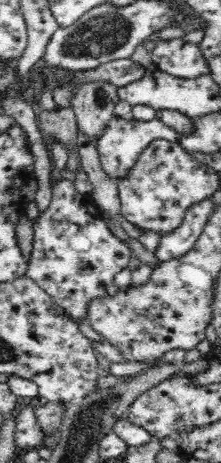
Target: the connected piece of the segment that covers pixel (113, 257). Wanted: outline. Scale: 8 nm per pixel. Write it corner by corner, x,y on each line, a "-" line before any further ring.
61,177
52,186
52,198
48,208
41,212
33,221
32,256
27,260
25,276
39,284
58,308
62,308
74,322
84,320
91,301
105,297
114,297
119,289
114,284
118,272
128,267
132,251
116,236
108,224
101,218
101,211
93,201
91,193
88,196
80,194
74,182

